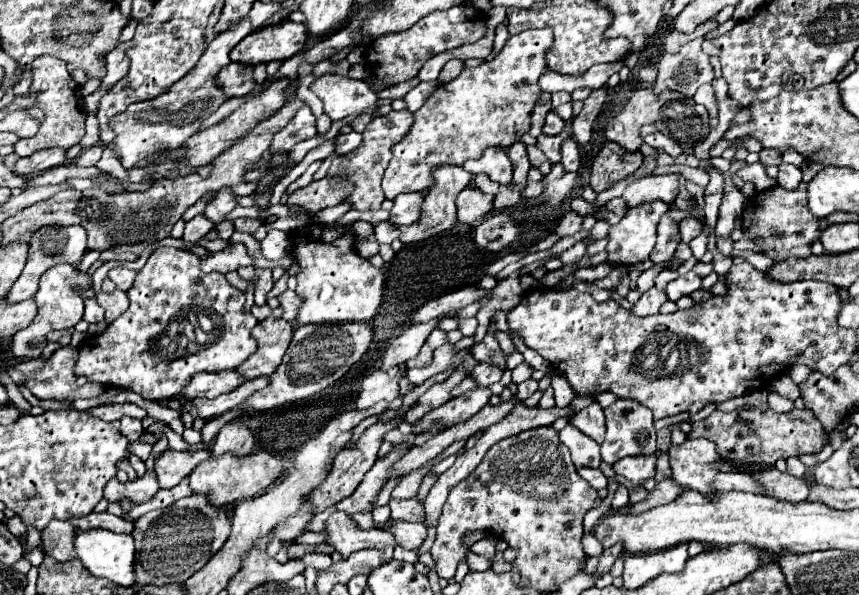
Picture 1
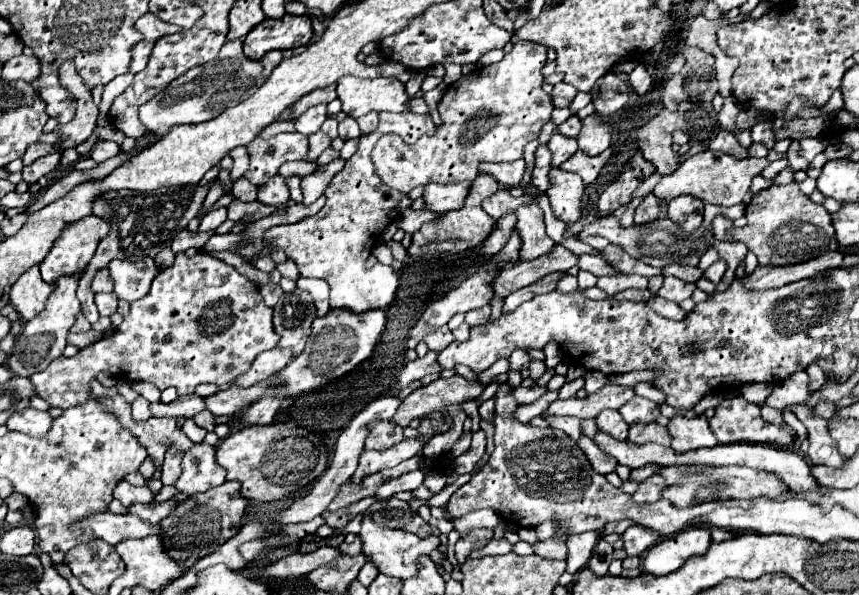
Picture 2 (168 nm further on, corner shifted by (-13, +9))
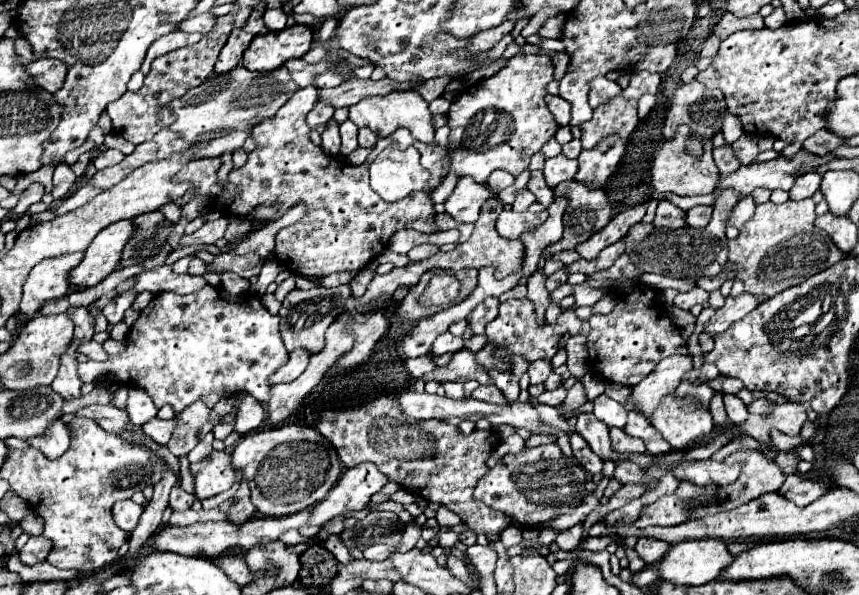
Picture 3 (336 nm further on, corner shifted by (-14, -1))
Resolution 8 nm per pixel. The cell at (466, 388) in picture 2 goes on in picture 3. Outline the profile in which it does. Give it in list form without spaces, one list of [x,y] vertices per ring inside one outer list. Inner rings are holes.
[[[480,385],[478,389],[474,389],[472,399],[486,401],[486,403],[496,403],[496,405],[508,403],[508,401],[504,399],[504,395],[498,391],[498,387],[494,387],[494,385]]]

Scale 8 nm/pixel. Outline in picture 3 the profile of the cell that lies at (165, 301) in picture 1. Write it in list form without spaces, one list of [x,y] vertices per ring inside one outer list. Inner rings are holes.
[[[210,283],[190,295],[164,291],[154,295],[148,307],[140,311],[138,321],[130,327],[126,349],[120,355],[110,355],[106,361],[88,359],[84,363],[78,363],[78,375],[84,383],[94,383],[104,377],[118,385],[140,387],[148,391],[158,409],[170,403],[176,413],[184,411],[198,399],[204,401],[208,407],[214,407],[218,399],[242,391],[250,393],[260,403],[266,403],[266,399],[270,399],[268,375],[272,375],[288,359],[288,351],[280,339],[278,323],[280,317],[270,315],[254,293],[230,297],[220,287],[214,287]]]

